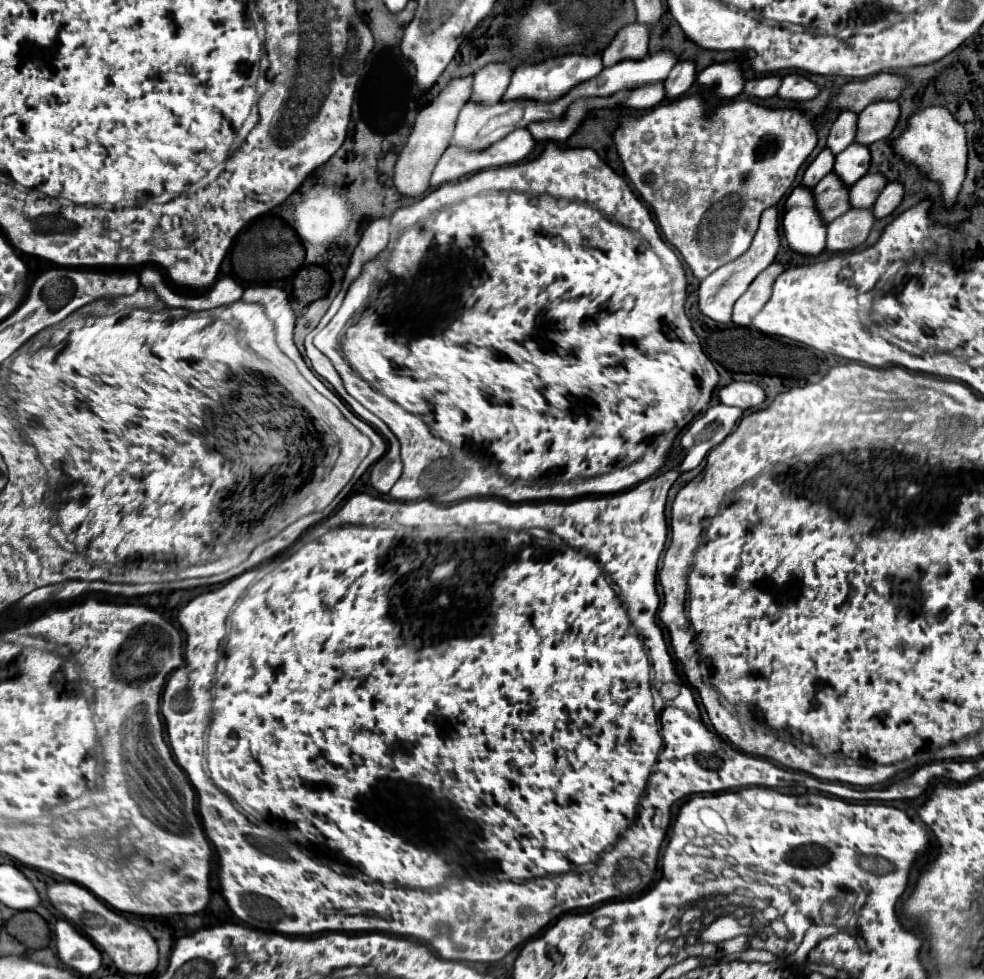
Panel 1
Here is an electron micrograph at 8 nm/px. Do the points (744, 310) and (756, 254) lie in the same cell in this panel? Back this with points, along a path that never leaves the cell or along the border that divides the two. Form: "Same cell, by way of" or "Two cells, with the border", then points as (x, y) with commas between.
Two cells, with the border (732, 322), (732, 310), (736, 302), (747, 291), (749, 285), (753, 284), (757, 275), (776, 262)

